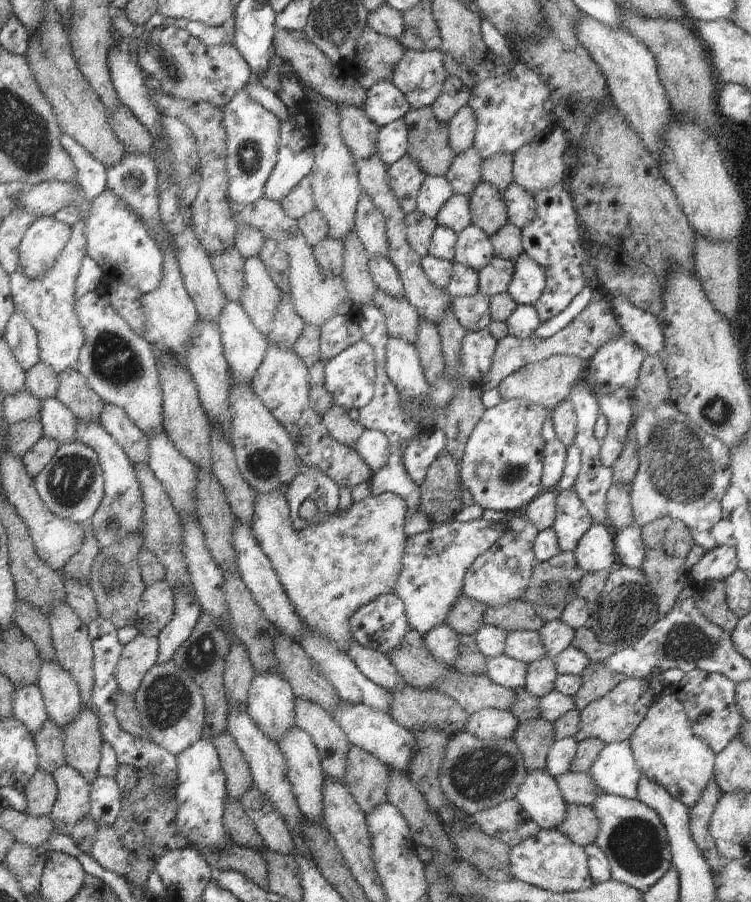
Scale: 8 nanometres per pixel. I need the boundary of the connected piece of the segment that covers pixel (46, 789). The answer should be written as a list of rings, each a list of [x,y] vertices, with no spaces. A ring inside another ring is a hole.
[[[37,769],[21,792],[27,800],[25,813],[32,817],[50,815],[57,798],[57,787],[52,775]]]

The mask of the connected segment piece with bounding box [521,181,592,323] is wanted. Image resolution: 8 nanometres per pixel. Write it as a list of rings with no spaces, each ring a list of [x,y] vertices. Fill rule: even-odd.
[[[563,181],[532,196],[537,207],[536,218],[522,228],[521,244],[523,253],[528,254],[544,270],[546,276],[544,292],[534,304],[540,323],[543,323],[564,311],[574,297],[582,292],[582,288],[591,284],[584,278],[580,264],[584,264],[592,247],[584,239],[573,200],[566,192]]]

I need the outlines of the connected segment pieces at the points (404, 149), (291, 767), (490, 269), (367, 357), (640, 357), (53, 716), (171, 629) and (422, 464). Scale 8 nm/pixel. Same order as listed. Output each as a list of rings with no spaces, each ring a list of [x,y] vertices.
[[[400,118],[378,132],[378,155],[386,167],[395,164],[408,152],[408,128],[404,118]]]
[[[295,727],[282,740],[278,740],[277,745],[286,760],[289,782],[292,784],[293,794],[303,818],[323,824],[322,790],[324,790],[325,773],[322,771],[320,756],[312,738],[300,728]]]
[[[494,256],[490,264],[477,272],[479,292],[489,298],[496,294],[506,293],[512,280],[514,263]]]
[[[362,339],[325,364],[325,388],[328,390],[330,400],[333,404],[346,408],[348,412],[355,408],[360,410],[372,401],[375,381],[374,350]]]
[[[621,336],[602,344],[585,372],[594,378],[598,386],[606,383],[624,387],[632,395],[646,356],[647,353],[629,337]]]
[[[41,660],[38,689],[42,694],[48,718],[60,727],[76,720],[82,700],[80,688],[72,674],[56,661]]]
[[[182,584],[172,586],[171,589],[174,598],[174,612],[172,612],[172,618],[170,618],[168,625],[157,637],[160,646],[159,664],[171,661],[174,652],[192,634],[192,630],[196,627],[201,614],[194,592],[190,592]]]
[[[442,428],[422,430],[404,451],[404,469],[416,486],[420,487],[428,477],[430,464],[447,448],[447,439]]]

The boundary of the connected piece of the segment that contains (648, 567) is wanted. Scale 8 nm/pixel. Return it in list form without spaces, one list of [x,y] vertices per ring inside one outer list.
[[[674,518],[654,520],[652,523],[640,526],[640,530],[644,547],[646,546],[646,562],[641,571],[656,594],[656,604],[660,614],[670,614],[680,592],[686,588],[686,581],[690,575],[690,568],[686,567],[686,558],[695,543],[688,528]]]

